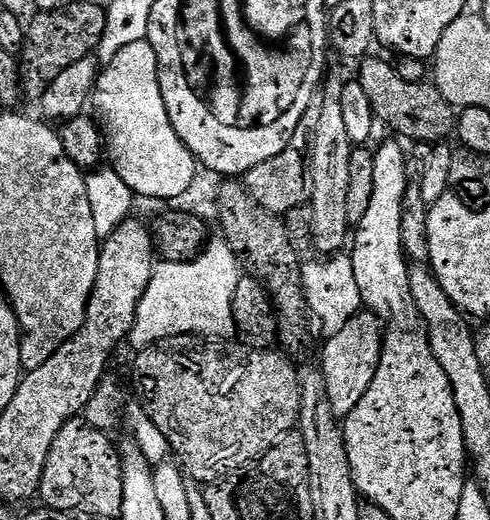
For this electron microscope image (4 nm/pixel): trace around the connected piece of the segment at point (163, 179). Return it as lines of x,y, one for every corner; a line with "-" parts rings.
144,40
129,44
129,48
121,48
121,52
117,52
117,56
113,56
113,60
100,69
93,93
93,108
94,106
94,113
101,119
101,126
105,131
105,154
109,159
110,169
118,174
118,178
129,186
134,195
169,199
180,195
189,187
197,163
189,148
185,148
181,136
177,136
169,120
169,112
165,112
157,52
153,52
150,42

